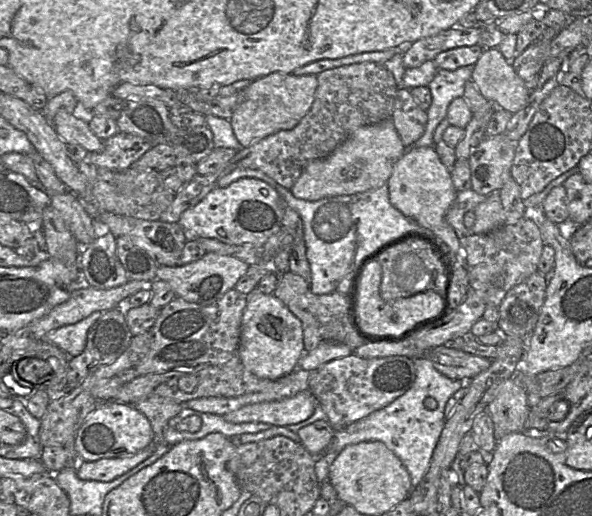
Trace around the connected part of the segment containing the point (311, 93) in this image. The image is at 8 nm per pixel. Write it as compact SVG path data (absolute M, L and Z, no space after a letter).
M274 72L260 77L243 89L243 99L229 119L234 134L243 147L251 146L281 130L294 128L309 112L317 89L316 75L296 76Z

